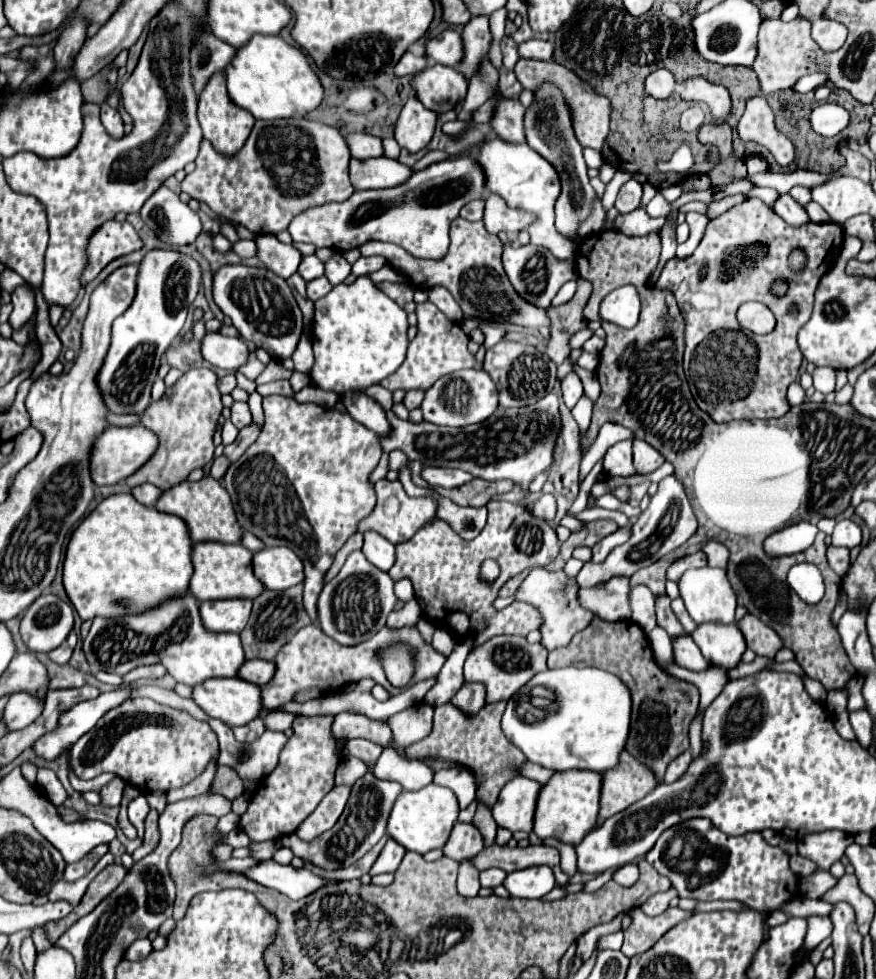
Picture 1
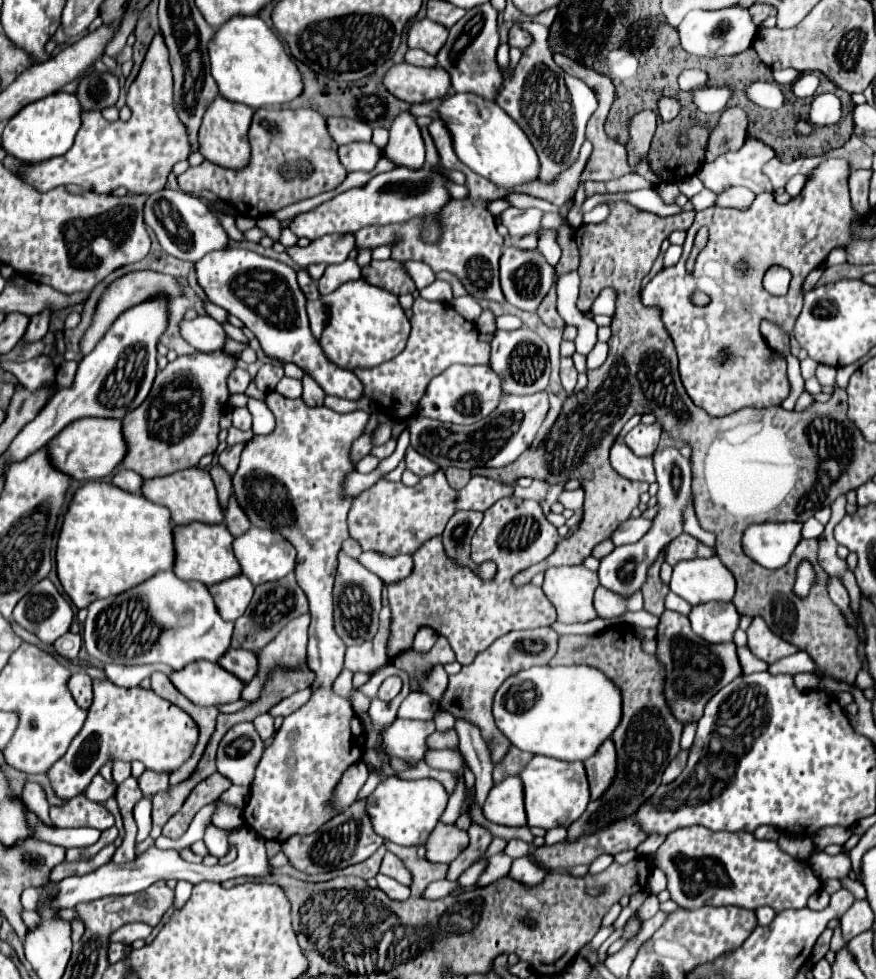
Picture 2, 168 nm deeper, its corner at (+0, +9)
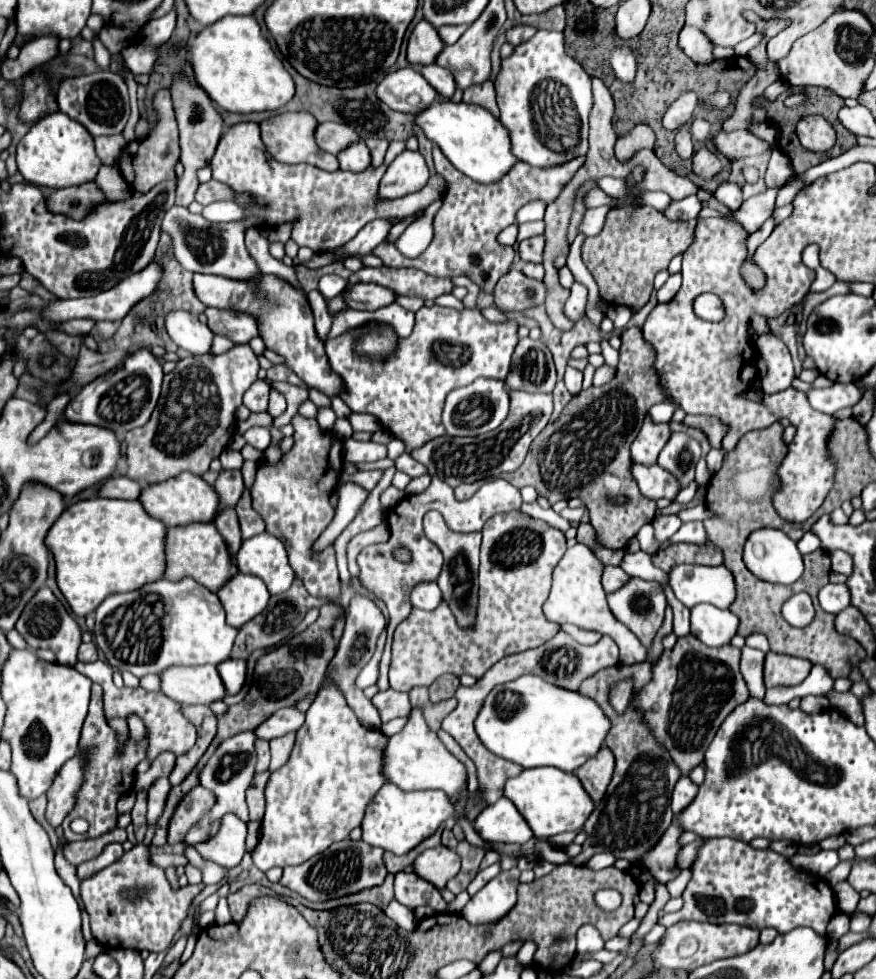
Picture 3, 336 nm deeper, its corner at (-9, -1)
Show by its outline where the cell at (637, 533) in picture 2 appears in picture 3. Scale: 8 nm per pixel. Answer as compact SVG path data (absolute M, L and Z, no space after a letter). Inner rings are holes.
M670 514L670 516L654 518L652 526L654 526L654 538L656 538L656 542L664 544L664 542L670 540L672 534L678 532L678 528L682 526L682 522L680 522L680 518L676 514Z

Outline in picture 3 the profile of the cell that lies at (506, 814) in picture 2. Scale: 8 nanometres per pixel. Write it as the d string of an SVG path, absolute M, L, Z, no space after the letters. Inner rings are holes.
M506 798L482 810L474 820L474 828L488 842L526 844L534 836L524 816Z

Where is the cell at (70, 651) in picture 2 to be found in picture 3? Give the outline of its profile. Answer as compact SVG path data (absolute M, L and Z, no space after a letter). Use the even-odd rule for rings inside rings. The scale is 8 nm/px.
M92 642L88 644L82 644L80 650L78 650L78 660L80 662L94 662L98 656L96 656L96 646Z

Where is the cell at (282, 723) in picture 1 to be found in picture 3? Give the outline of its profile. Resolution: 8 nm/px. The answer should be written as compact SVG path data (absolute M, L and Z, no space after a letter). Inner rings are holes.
M294 732L286 734L286 736L280 736L280 738L274 738L270 740L270 750L272 750L272 760L270 760L270 770L276 770L278 766L282 766L288 756L290 756L290 750L294 746Z

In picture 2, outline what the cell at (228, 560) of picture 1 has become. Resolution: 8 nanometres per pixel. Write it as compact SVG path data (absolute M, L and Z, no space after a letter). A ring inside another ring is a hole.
M191 522L189 526L173 526L173 544L175 544L175 566L173 572L181 580L197 580L205 586L223 582L241 574L241 566L233 554L233 536L227 526L221 524L201 524Z

